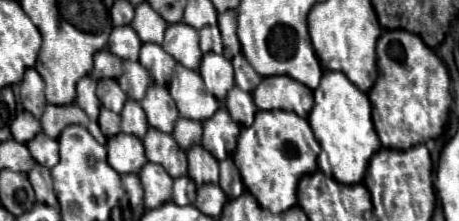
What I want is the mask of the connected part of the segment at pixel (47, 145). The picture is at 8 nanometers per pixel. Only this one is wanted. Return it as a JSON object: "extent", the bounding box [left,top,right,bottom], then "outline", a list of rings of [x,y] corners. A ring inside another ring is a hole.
{"extent":[26,133,58,169],"outline":[[[38,133],[32,141],[26,143],[32,157],[40,163],[52,169],[58,163],[58,141],[46,137],[46,133]]]}

